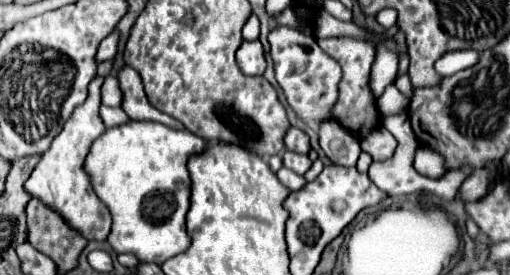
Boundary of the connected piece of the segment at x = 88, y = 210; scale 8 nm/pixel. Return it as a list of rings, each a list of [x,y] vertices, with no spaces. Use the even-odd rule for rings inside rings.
[[[92,80],[88,86],[86,102],[80,104],[72,112],[72,118],[68,118],[68,122],[64,124],[64,130],[54,138],[50,150],[40,158],[32,176],[26,180],[24,188],[28,190],[32,198],[38,198],[48,208],[52,208],[56,214],[60,214],[72,230],[80,234],[98,230],[98,242],[106,242],[112,218],[110,218],[108,208],[94,194],[92,184],[82,168],[84,158],[90,150],[90,144],[106,130],[102,120],[98,118],[98,106],[100,106],[100,82]]]

